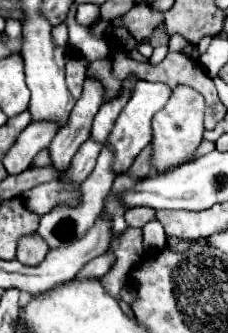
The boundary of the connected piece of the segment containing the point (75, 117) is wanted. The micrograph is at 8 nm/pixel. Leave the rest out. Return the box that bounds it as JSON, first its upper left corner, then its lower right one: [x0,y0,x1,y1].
[48,77,106,171]

